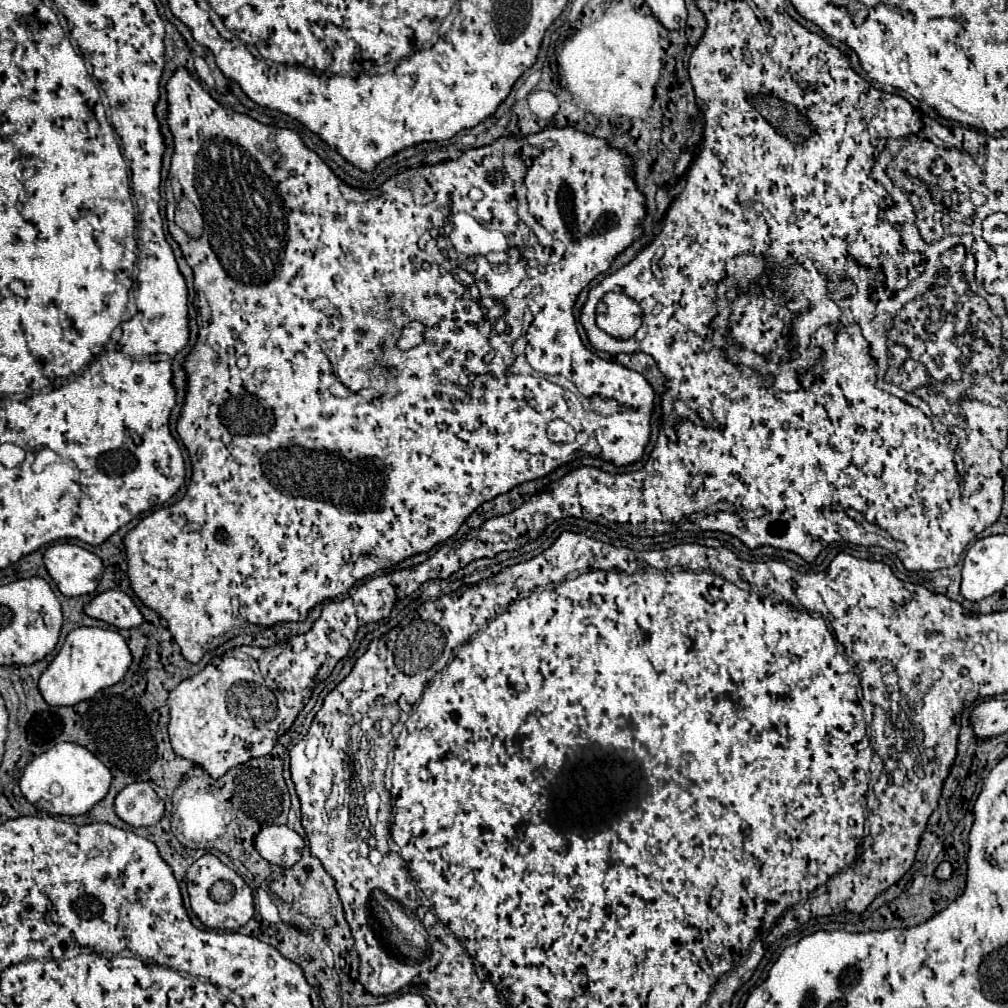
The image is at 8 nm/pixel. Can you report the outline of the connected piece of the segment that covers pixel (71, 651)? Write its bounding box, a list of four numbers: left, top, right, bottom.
[38,627,132,705]

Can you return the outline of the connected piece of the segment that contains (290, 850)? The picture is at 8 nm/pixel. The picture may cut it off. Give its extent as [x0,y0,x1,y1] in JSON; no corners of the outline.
[254,825,304,867]

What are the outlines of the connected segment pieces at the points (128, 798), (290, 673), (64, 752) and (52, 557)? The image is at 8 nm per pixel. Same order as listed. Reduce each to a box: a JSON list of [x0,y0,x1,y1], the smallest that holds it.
[[114,783,164,829],[168,575,398,779],[20,743,112,815],[44,543,102,597]]

